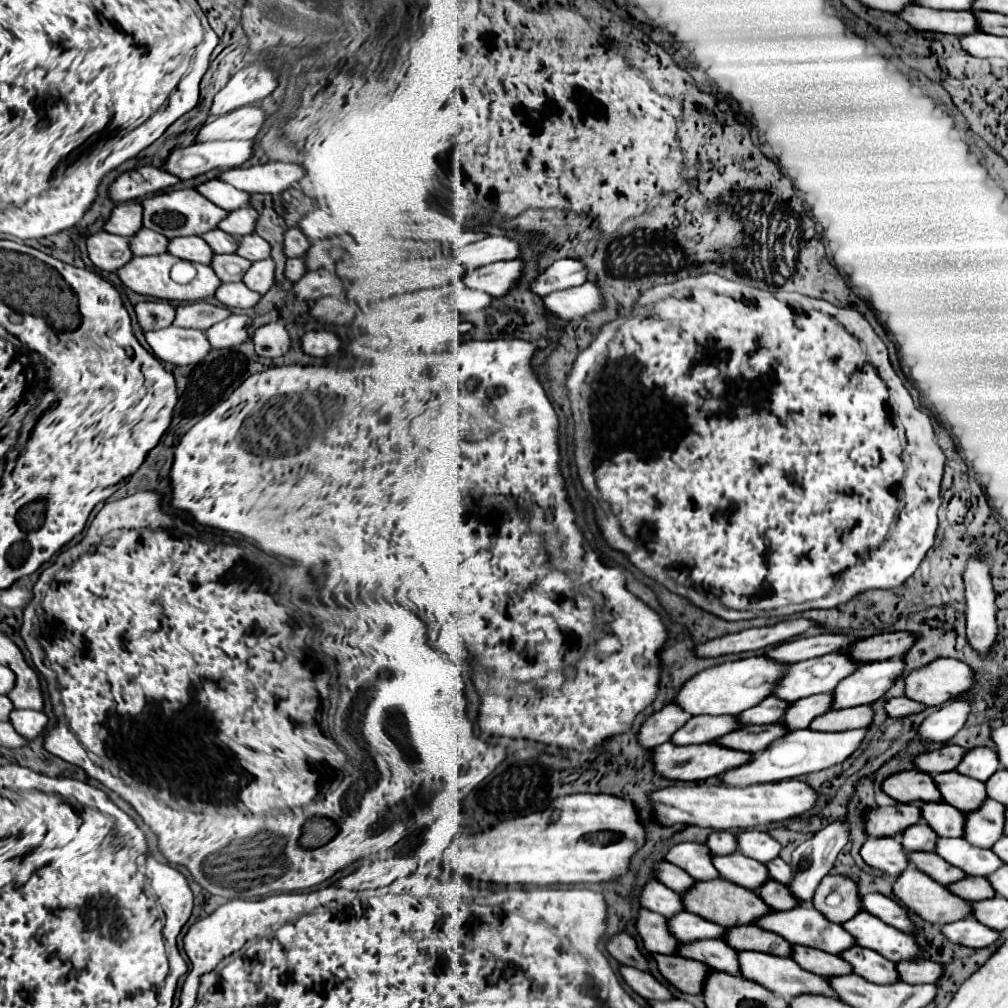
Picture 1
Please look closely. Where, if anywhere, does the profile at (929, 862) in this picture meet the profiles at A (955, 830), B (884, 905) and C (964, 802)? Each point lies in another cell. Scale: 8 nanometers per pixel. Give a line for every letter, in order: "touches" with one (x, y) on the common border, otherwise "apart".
A: apart
B: apart
C: apart

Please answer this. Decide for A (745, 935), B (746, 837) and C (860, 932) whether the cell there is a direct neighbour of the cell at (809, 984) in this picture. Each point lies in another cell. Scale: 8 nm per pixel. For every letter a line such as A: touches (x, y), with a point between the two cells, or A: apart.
A: touches (765, 953)
B: apart
C: apart

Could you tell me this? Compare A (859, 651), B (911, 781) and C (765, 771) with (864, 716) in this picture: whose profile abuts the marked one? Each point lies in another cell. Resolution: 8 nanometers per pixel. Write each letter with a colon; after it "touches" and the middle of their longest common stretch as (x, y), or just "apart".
A: apart
B: apart
C: touches (836, 731)

